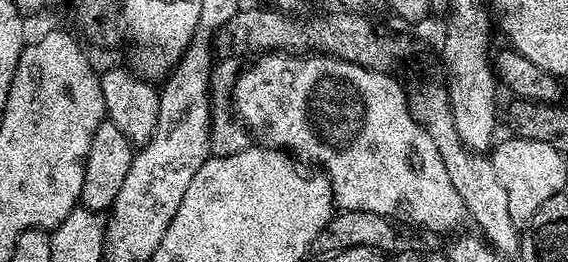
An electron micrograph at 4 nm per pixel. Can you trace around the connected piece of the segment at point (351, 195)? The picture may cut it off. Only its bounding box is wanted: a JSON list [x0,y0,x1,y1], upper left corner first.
[232,52,467,234]

